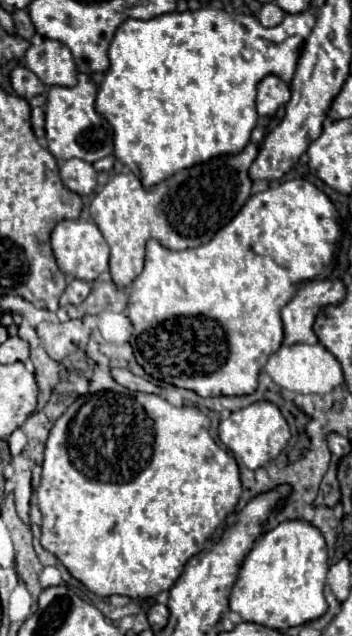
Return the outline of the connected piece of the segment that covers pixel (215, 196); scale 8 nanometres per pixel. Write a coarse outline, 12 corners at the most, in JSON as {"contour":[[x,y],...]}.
{"contour":[[242,152],[180,170],[152,188],[114,174],[90,216],[126,288],[146,242],[196,248],[252,194]]}

